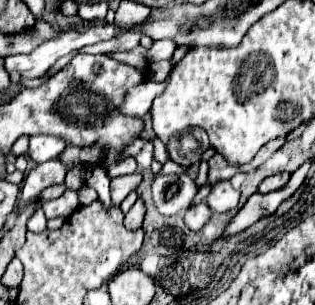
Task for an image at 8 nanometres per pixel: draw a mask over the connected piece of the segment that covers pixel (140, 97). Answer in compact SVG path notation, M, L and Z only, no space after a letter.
M169 76L162 83L152 83L152 81L147 80L142 85L132 87L132 91L126 93L124 103L118 105L118 111L122 111L122 115L144 117L150 111L150 105L154 101L154 97L158 97L160 91L164 91L164 85L168 81Z

